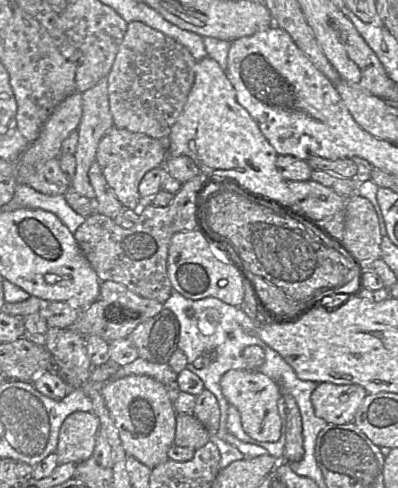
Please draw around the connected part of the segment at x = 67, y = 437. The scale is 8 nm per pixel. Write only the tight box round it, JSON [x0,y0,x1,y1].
[56,411,100,464]

